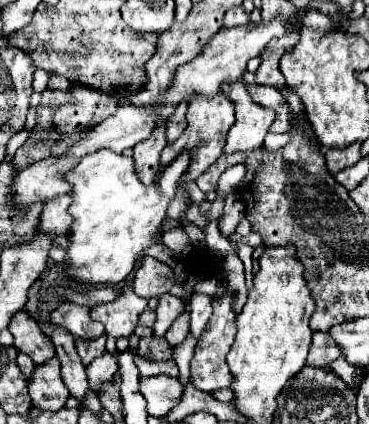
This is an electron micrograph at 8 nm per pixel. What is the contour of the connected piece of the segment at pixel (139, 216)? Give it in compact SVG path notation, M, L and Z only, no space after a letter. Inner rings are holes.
M101 150L85 156L79 166L69 172L73 184L73 204L69 208L75 218L71 226L71 246L65 256L67 274L81 282L111 282L117 284L135 268L139 254L159 244L163 236L163 220L167 218L169 202L175 198L177 182L187 172L191 154L183 150L169 166L161 168L155 184L141 184L131 156Z

